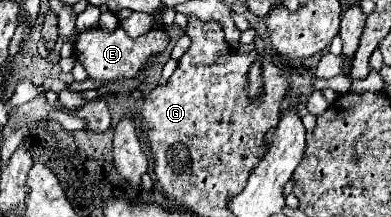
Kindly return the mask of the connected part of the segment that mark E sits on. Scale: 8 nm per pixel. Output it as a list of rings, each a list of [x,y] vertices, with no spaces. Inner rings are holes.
[[[118,25],[112,33],[100,27],[92,27],[88,31],[82,31],[74,39],[74,55],[86,69],[90,79],[102,79],[102,81],[116,81],[116,79],[134,79],[144,65],[154,63],[158,55],[162,55],[168,47],[168,33],[164,29],[154,29],[138,39],[128,37],[128,33]]]

